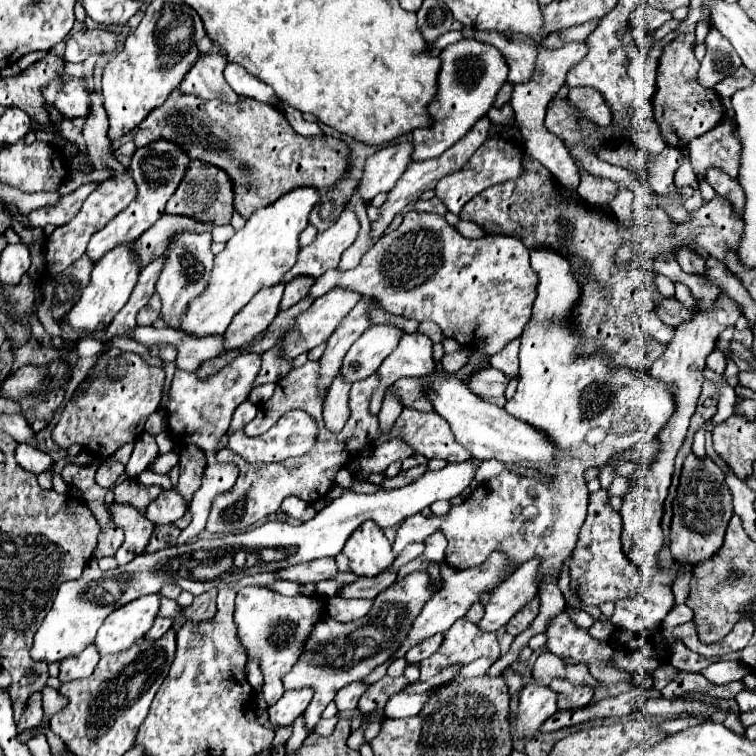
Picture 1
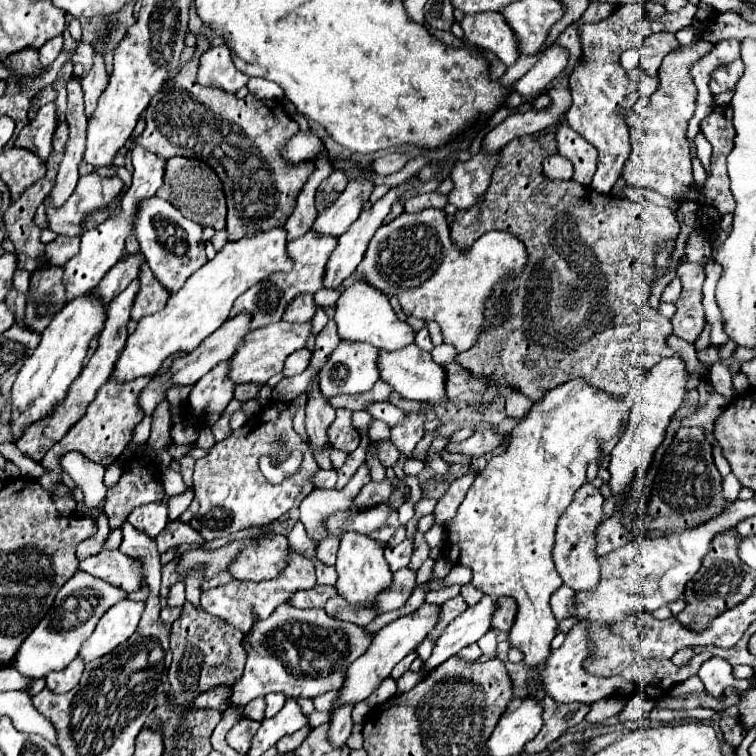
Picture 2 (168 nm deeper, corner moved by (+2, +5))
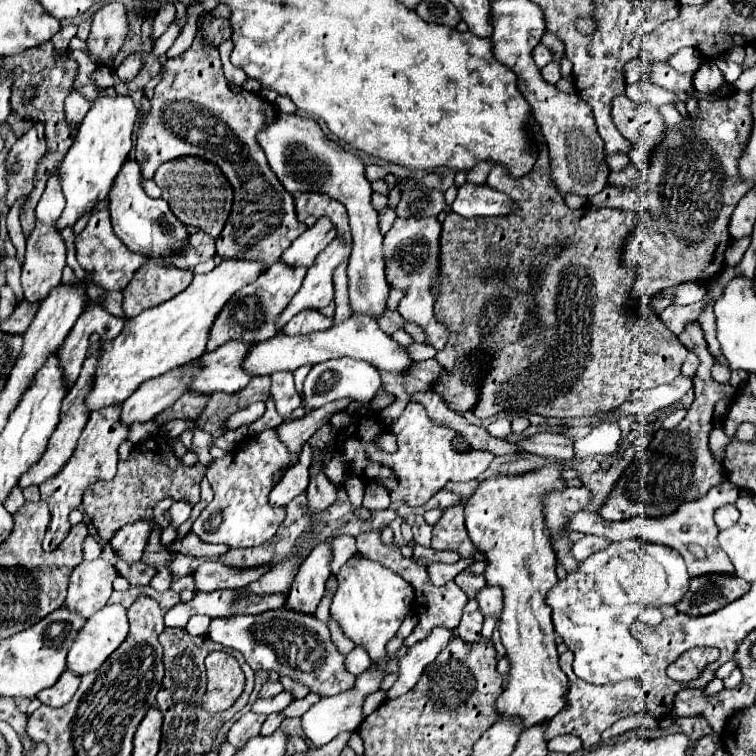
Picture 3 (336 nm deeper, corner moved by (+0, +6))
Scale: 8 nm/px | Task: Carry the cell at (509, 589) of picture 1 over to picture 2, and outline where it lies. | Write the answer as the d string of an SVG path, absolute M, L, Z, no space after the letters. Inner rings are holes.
M484 596L476 606L470 606L464 614L456 616L442 632L442 636L436 640L434 650L430 658L422 664L420 672L428 674L438 664L448 660L450 656L456 656L464 646L474 644L488 628L490 628L490 616L494 610L494 598Z

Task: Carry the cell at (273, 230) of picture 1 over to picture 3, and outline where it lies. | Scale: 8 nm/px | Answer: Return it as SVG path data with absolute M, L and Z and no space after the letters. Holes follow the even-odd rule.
M222 259L210 273L194 275L192 283L158 307L146 309L140 317L126 319L122 333L112 341L102 343L102 357L94 375L94 387L86 397L90 411L126 401L144 381L164 375L166 371L184 365L206 351L206 341L210 339L210 329L222 311L222 305L230 297L250 285L266 269L264 261L250 259Z

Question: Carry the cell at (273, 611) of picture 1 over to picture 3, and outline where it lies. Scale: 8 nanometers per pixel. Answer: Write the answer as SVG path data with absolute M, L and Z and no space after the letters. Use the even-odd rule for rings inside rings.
M272 713L272 715L268 715L266 721L264 721L264 725L262 725L260 735L270 735L270 733L274 733L274 731L282 725L284 719L286 719L286 717L284 717L282 713Z

